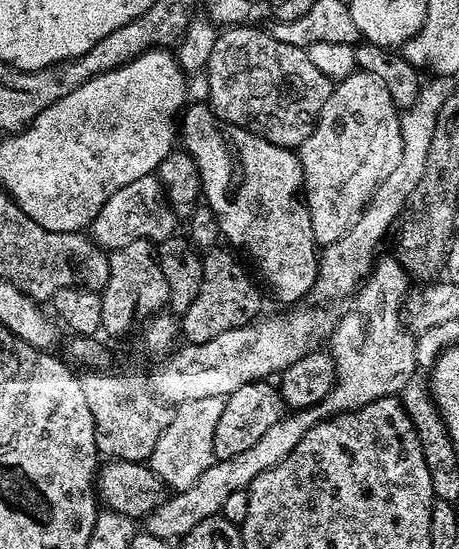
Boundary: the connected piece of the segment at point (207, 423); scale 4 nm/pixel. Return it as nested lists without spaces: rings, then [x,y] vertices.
[[[208,397],[207,399],[191,399],[184,401],[173,409],[171,423],[159,435],[159,443],[155,443],[155,451],[148,459],[148,466],[153,474],[170,490],[180,491],[191,487],[203,471],[213,464],[213,440],[215,439],[215,423],[219,423],[219,415],[223,415],[225,398]]]

